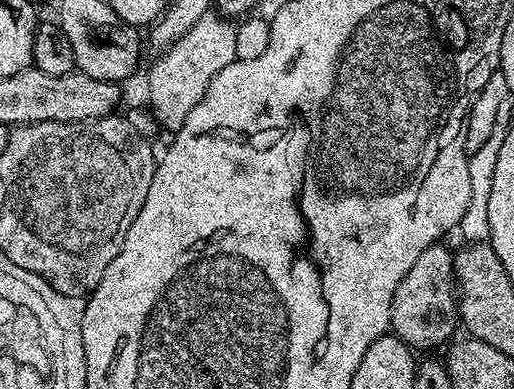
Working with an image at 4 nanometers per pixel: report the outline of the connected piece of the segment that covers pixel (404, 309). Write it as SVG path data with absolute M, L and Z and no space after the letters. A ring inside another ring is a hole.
M438 243L427 247L427 251L415 259L411 271L399 279L399 287L395 287L395 299L391 299L389 328L392 336L414 351L433 349L441 344L444 346L454 336L452 333L459 329L457 290L453 276L454 254L448 253L443 246Z

